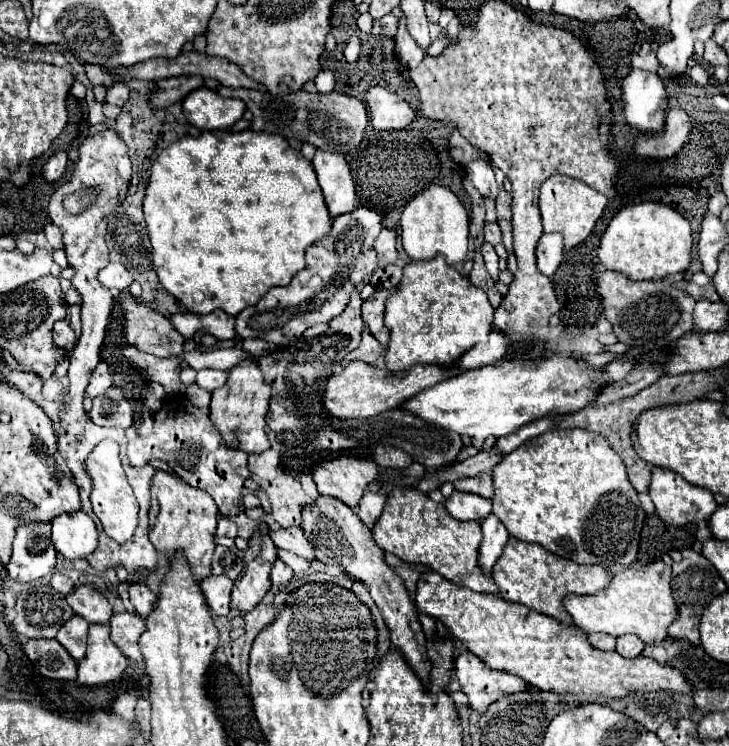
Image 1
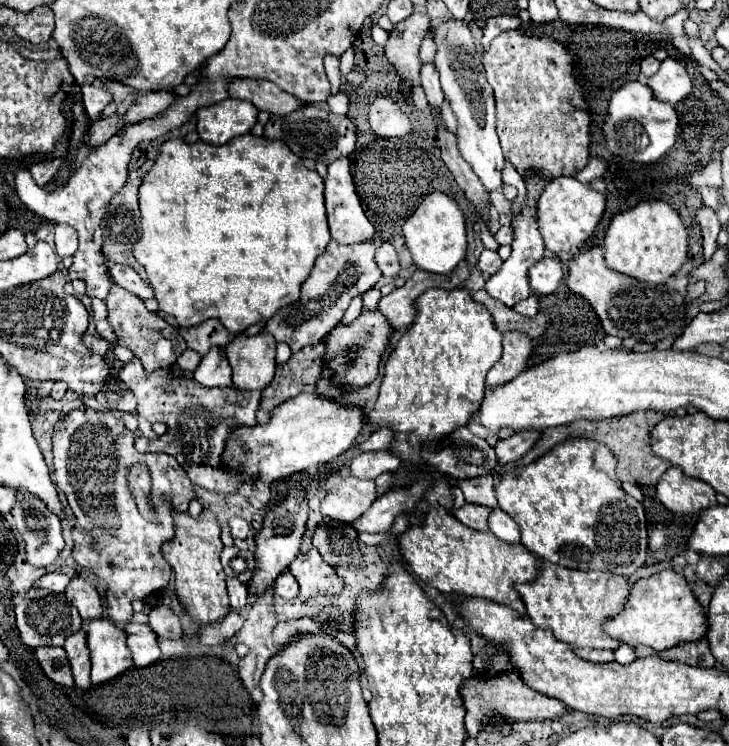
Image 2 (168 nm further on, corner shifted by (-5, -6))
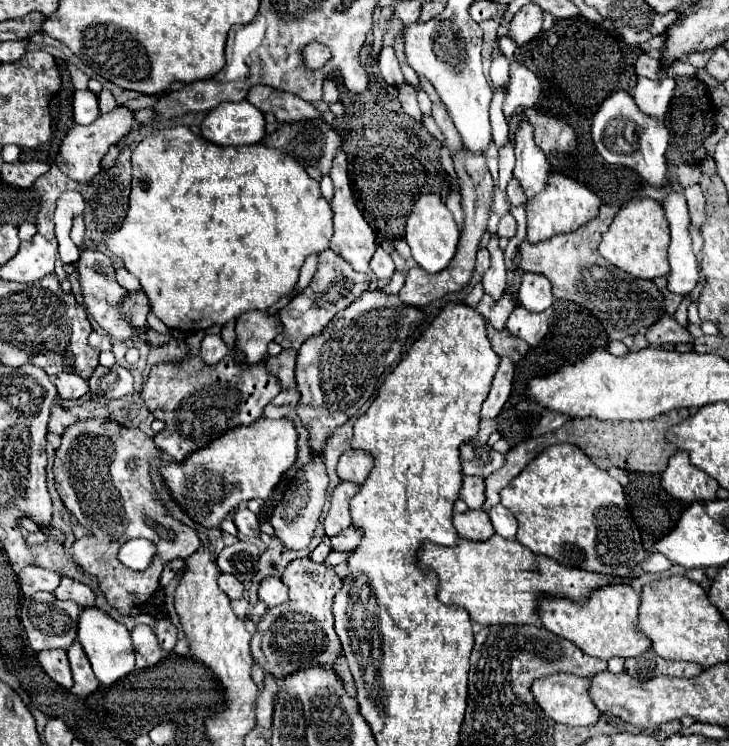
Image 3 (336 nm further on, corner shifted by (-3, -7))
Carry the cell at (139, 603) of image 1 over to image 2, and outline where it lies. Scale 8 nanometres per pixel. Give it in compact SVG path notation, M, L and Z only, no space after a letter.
M156 606L150 610L148 616L150 616L148 624L158 638L172 638L172 640L182 638L180 618L168 606Z

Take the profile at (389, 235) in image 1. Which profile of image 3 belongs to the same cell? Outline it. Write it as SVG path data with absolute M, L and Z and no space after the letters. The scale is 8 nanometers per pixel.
M378 247L374 257L370 259L370 269L378 275L378 279L392 279L392 275L394 275L394 261L382 247Z

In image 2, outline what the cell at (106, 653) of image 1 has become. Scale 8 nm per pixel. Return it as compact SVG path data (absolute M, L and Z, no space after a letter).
M108 618L88 622L86 636L92 660L92 684L112 680L132 666L132 654L126 646L126 632Z

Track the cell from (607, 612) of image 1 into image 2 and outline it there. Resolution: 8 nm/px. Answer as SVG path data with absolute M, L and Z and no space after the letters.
M662 570L650 578L640 578L632 586L632 594L624 612L608 624L604 624L608 636L622 640L628 646L644 644L652 650L668 650L678 644L696 642L708 636L708 618L702 604L696 600L694 592L690 590L682 572L676 570Z

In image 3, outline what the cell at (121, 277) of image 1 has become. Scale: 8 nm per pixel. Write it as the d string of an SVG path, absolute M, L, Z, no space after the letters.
M118 269L118 271L116 271L116 279L118 279L118 283L120 283L128 293L142 291L142 287L138 285L138 279L136 279L130 271L126 271L126 269Z

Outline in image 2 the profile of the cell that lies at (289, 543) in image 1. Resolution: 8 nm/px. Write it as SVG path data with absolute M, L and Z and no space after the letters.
M310 550L308 554L298 554L296 560L288 566L292 576L296 578L302 600L312 596L340 596L344 590L342 578L336 574L336 568L330 566L318 550Z

